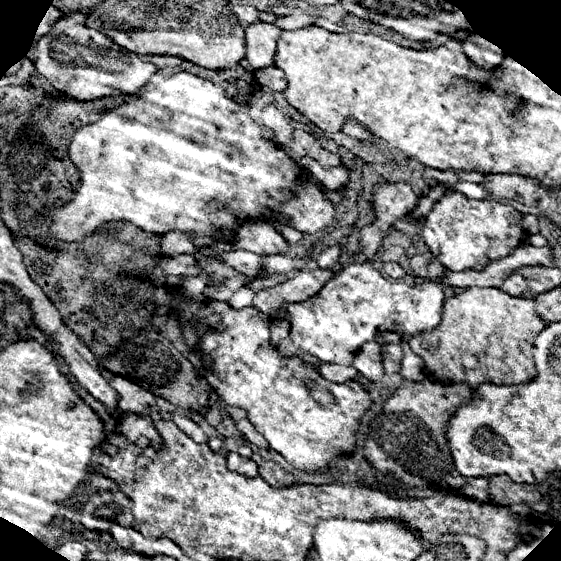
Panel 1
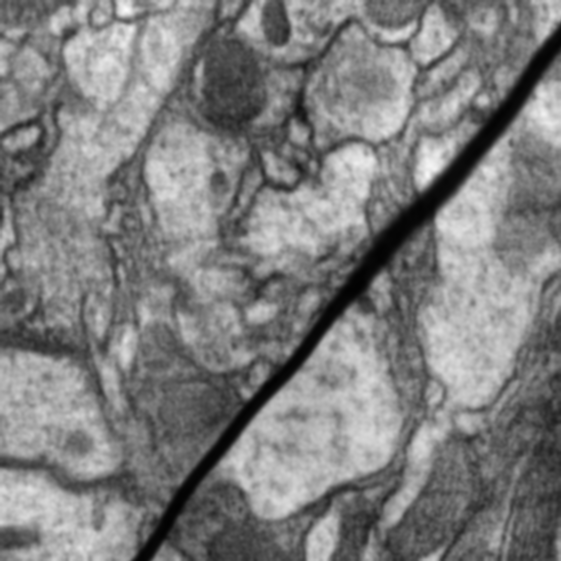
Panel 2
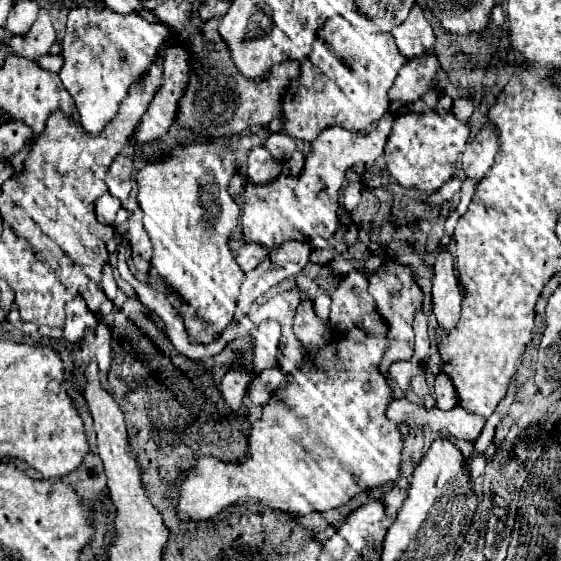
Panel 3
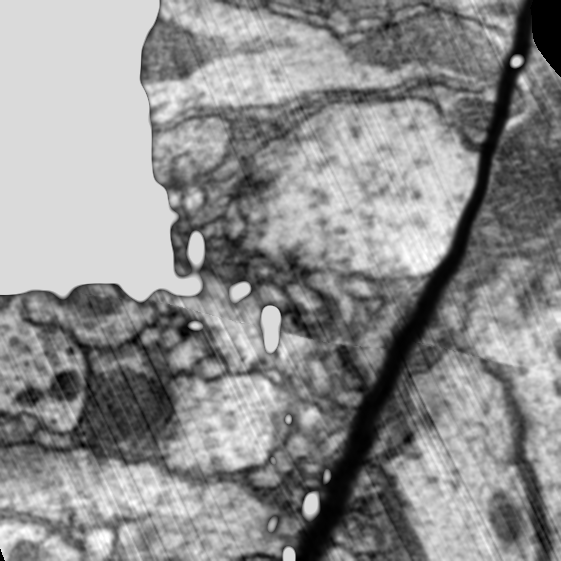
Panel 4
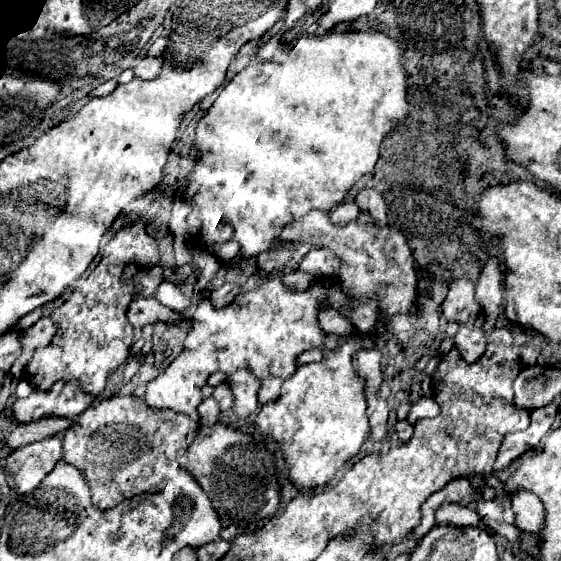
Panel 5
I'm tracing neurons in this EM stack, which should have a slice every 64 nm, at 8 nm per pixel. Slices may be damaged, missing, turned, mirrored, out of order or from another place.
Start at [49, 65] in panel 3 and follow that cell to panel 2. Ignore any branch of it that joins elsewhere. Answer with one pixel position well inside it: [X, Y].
[13, 104]

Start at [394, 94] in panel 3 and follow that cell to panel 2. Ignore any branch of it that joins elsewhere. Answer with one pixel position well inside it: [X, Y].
[432, 82]

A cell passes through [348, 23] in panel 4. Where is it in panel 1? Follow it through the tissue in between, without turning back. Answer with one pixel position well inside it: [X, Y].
[261, 37]

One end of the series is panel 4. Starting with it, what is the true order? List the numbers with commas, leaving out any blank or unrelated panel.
4, 5, 2, 1, 3

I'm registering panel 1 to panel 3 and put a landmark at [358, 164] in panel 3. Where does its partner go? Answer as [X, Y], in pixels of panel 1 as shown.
[419, 280]

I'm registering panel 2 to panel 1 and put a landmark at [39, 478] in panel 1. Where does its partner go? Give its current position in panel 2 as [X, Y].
[0, 385]

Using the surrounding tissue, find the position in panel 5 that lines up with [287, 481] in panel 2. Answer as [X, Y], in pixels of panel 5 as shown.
[359, 66]

